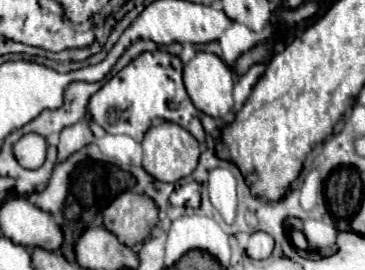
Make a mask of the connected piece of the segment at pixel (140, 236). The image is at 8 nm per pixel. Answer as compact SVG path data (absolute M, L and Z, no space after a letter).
M124 191L102 209L102 219L108 231L132 247L150 235L158 223L158 209L150 197Z

